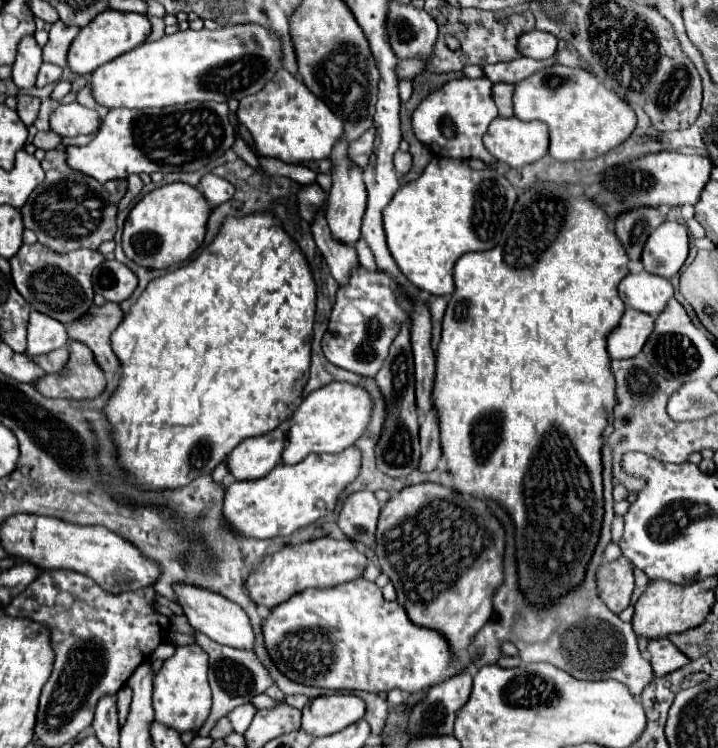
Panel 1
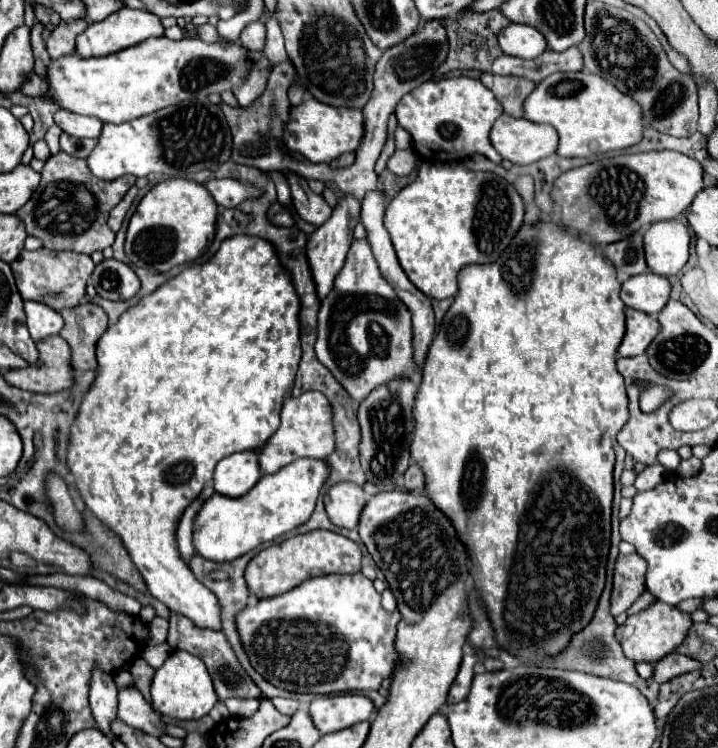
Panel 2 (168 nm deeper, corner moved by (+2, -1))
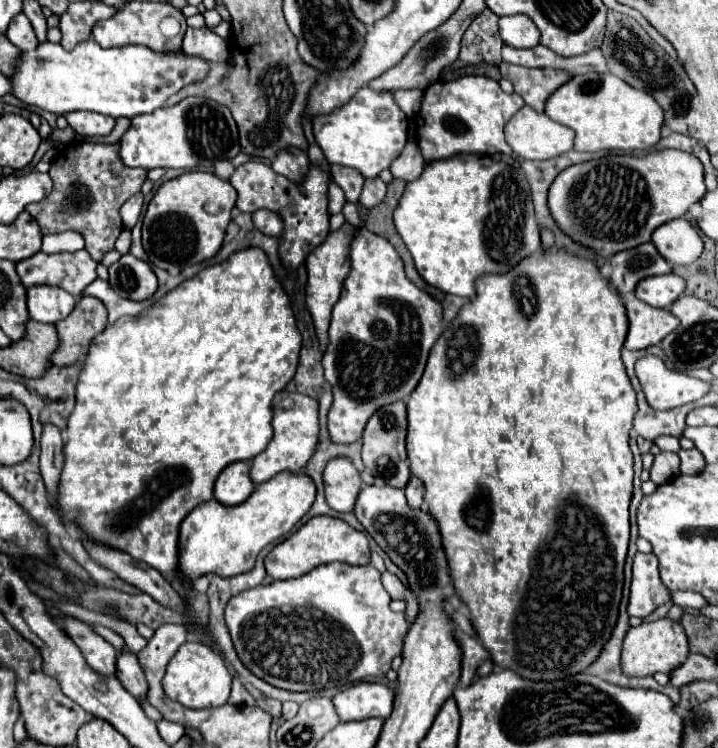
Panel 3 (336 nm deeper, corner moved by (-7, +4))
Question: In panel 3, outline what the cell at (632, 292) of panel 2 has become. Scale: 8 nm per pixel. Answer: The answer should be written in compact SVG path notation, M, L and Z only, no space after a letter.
M673 272L661 274L661 276L649 276L641 280L635 288L635 294L639 300L647 302L655 308L667 308L671 306L685 288L685 280Z

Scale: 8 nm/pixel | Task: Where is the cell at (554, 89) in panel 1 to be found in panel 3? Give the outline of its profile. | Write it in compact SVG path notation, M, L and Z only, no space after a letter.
M587 72L569 78L545 102L545 114L575 132L577 152L597 150L647 150L661 138L663 112L647 92L639 92L613 74Z

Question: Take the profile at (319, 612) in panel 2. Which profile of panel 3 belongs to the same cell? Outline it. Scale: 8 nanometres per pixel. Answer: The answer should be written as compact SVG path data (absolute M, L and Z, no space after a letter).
M331 562L313 568L301 578L271 582L233 596L225 608L225 620L237 654L255 676L283 690L307 692L347 686L365 676L385 676L391 668L391 660L403 646L403 636L409 630L407 614L393 612L389 602L391 596L381 584L381 574L371 564L349 566L343 562Z

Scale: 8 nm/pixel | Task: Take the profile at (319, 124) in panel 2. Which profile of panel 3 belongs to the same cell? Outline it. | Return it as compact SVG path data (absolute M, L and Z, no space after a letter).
M365 86L335 112L315 116L313 134L329 164L355 166L365 178L373 178L401 154L407 142L407 118L393 102L393 94L379 94Z

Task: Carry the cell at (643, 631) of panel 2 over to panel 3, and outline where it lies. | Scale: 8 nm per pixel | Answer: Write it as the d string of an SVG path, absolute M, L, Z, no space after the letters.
M659 618L653 622L643 622L637 628L629 628L625 642L623 642L623 656L621 656L621 668L629 676L651 676L655 672L669 674L673 668L683 664L687 660L689 646L685 630L679 622L671 618Z

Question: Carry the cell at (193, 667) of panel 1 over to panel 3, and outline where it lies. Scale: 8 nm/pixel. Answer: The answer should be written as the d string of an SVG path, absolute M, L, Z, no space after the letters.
M185 642L167 664L163 690L167 698L183 704L185 708L201 710L201 708L211 708L211 706L223 706L229 700L231 674L225 668L225 662L221 660L219 652L213 652L213 648L205 644Z

